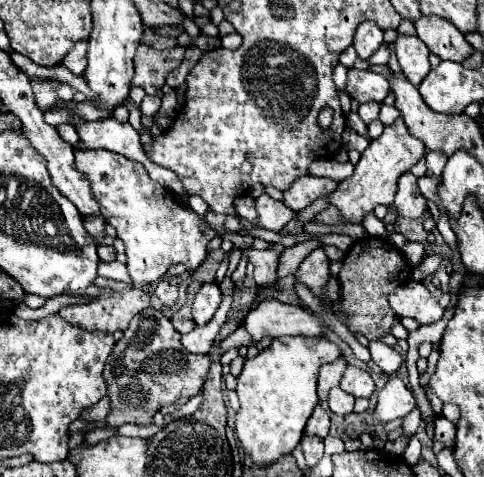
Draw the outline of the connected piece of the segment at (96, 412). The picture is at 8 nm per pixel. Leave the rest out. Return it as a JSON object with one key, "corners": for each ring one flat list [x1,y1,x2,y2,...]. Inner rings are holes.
{"corners":[[104,396,94,408,88,408,88,412,84,412,84,420,104,420,104,416,108,416,108,412,110,412,110,398,108,396]]}

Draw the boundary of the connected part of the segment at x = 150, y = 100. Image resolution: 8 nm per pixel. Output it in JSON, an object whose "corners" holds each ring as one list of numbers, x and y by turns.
{"corners":[[146,96,140,104,140,110,144,116,154,116,160,110,160,96]]}

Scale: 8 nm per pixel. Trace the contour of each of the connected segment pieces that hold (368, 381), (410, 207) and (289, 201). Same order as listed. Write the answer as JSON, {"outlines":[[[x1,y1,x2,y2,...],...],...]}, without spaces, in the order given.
{"outlines":[[[348,366,342,376,340,388,344,392,352,394,354,398,370,398,370,394,374,392,374,380,370,378,368,372,364,372,356,366]],[[406,172,398,180,398,194,394,200,396,212,404,218,420,218,428,210,428,200,418,190,418,178,412,172]],[[302,176,300,180,296,180,296,184,292,184,292,188,288,192,284,192,284,204,288,208,292,208,294,212,300,212,306,206,310,206,314,200,332,194,336,190,336,186,338,184,330,178]]]}

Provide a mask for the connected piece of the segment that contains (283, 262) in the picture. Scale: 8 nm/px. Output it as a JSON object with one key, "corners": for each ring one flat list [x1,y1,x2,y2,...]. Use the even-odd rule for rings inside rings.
{"corners":[[316,238,308,240,308,242,302,242,302,244,296,244,292,248,286,248,282,254,280,254,280,260,278,260,278,278,284,278,288,274,294,274,296,268,300,266,300,262,320,246,320,242]]}

